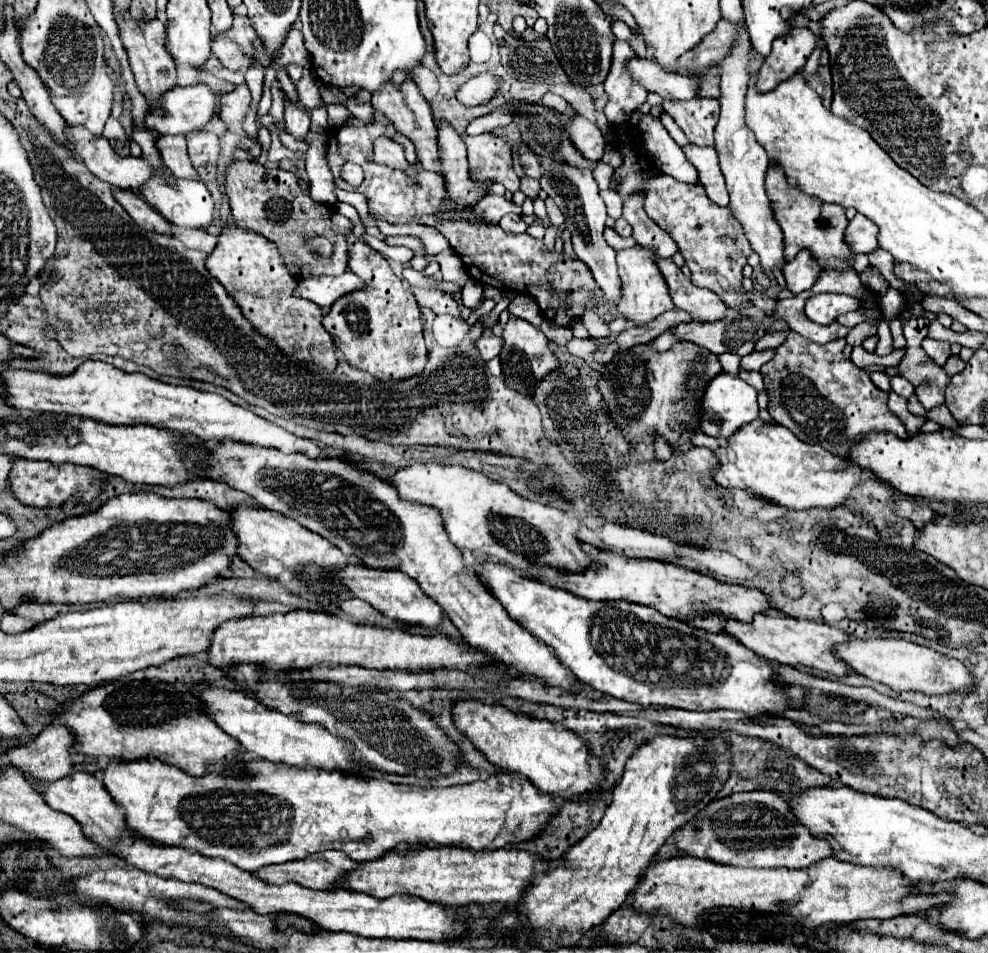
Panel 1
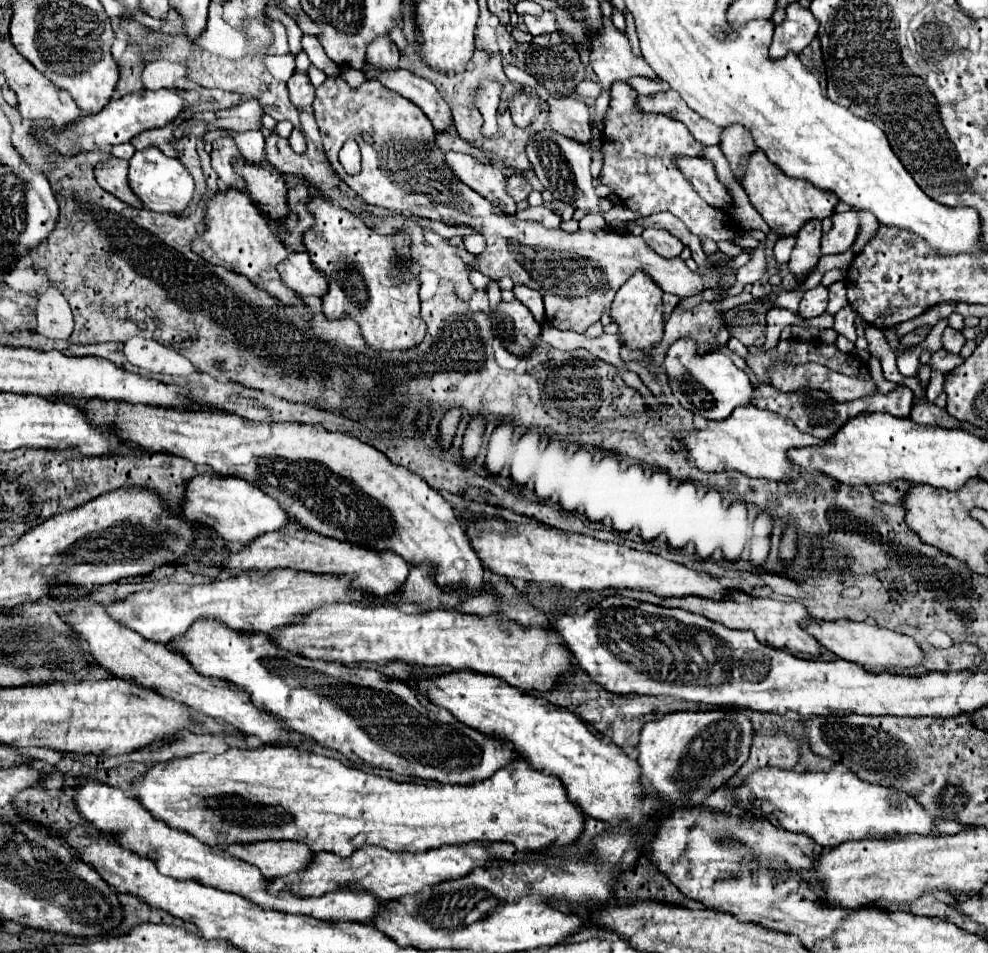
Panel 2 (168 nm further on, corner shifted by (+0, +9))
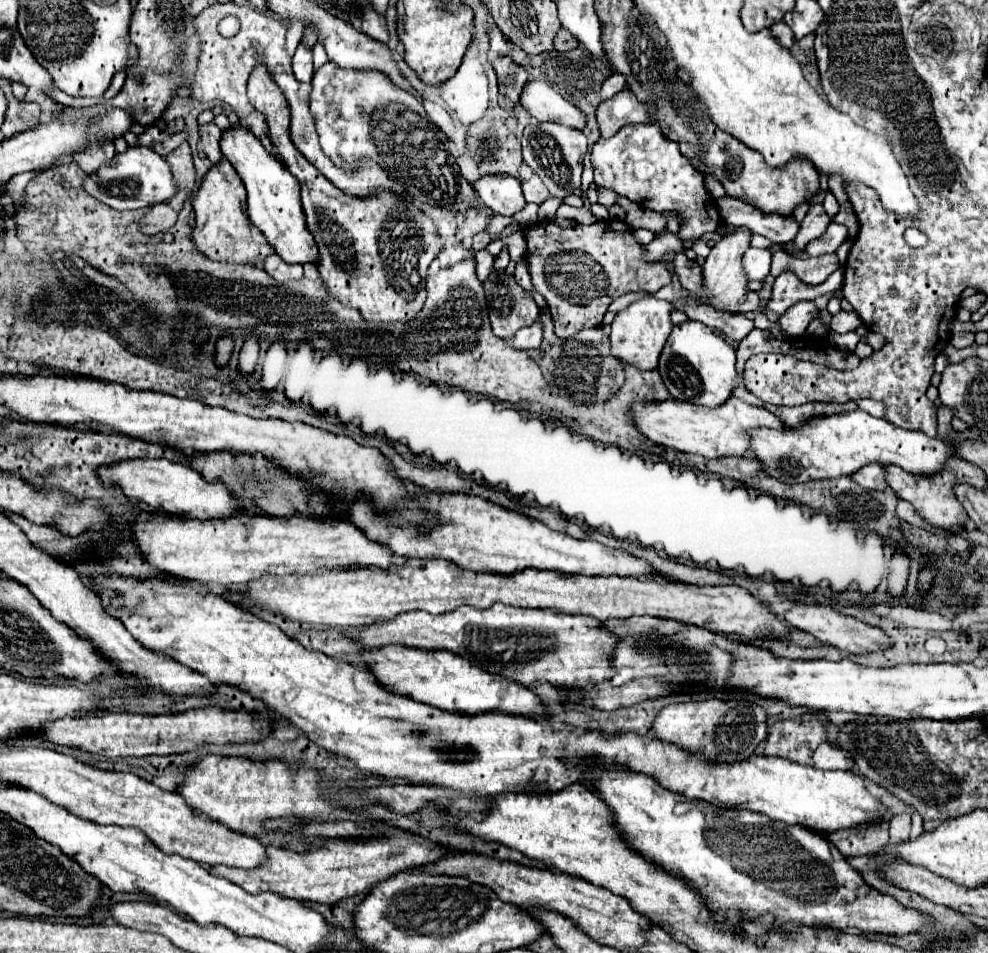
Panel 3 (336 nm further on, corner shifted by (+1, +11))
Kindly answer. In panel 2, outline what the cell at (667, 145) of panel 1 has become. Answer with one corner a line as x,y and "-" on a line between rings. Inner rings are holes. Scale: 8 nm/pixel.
675,156
675,164
705,202
715,208
731,206
731,196
727,194
727,188
717,180
715,166
711,164
711,160
697,156

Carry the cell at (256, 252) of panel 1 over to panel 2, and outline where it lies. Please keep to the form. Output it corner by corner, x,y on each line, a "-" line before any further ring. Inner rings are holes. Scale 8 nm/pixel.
227,190
219,192
213,200
209,200
205,208
207,216
207,230
205,234
199,234
191,248
203,256
211,264
219,264
227,270
233,270
237,274
243,274
247,280
253,280
257,288
263,288
267,294
277,296
279,302
291,306
291,308
301,308
305,310
305,302
295,290
287,288
277,272
277,264
287,258
285,246
279,242
275,232
269,228
267,220
259,212
259,208
251,202
249,196
245,196
239,190

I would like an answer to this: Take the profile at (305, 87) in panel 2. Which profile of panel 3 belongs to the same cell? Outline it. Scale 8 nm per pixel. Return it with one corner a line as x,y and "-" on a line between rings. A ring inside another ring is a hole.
304,42
298,44
296,54
292,56
292,70
294,76
298,78
298,82
312,82
312,48
308,48

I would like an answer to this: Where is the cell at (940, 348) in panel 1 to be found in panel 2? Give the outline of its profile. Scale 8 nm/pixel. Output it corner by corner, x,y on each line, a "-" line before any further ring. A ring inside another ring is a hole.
947,326
945,332
943,332
943,336
941,336
941,342
943,342
943,348
945,348
947,352
959,354
961,346
965,344
965,338
963,338
961,332
957,332
957,330
953,330
953,328

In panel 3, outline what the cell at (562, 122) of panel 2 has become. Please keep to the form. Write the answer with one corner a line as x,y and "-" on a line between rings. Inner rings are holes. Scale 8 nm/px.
530,80
524,86
520,94
520,104
538,122
556,122
578,130
586,126
586,116
542,80

